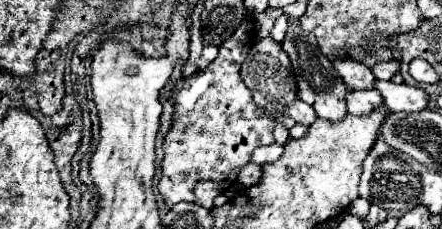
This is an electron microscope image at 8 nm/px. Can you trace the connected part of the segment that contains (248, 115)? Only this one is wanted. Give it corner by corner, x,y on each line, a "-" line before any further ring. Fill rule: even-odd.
249,18
221,44
219,56
205,70
179,80
173,90
175,114
173,126
163,142
165,158
161,164
163,176
159,180
159,192
169,208
185,200
211,210
213,200
223,194
223,190
237,180
239,170
249,164
251,152
275,142
275,116
269,116
267,110
253,104
251,90
239,76
241,62
251,48
251,38
255,38
255,24

